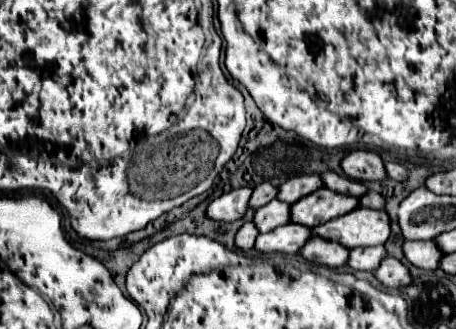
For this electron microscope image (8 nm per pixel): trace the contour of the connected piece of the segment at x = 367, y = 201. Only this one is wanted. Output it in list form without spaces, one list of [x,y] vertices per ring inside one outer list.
[[[368,191],[364,197],[360,197],[360,205],[368,209],[384,209],[384,197],[376,191]]]

